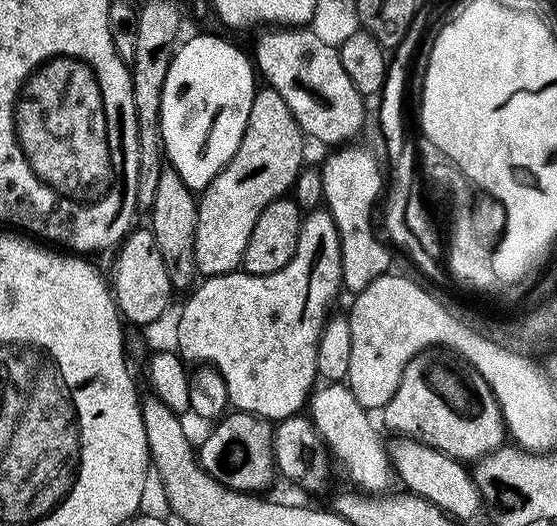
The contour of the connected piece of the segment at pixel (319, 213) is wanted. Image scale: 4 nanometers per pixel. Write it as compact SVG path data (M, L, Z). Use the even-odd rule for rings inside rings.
M319 207L309 210L303 216L296 254L280 270L270 275L235 271L219 277L205 278L201 283L202 286L199 284L189 294L191 297L187 299L186 306L178 317L176 349L182 361L213 365L227 385L229 404L235 410L254 413L271 423L295 416L301 410L298 408L307 404L315 388L318 377L318 340L322 334L324 318L331 312L330 304L341 290L340 235L330 212Z

